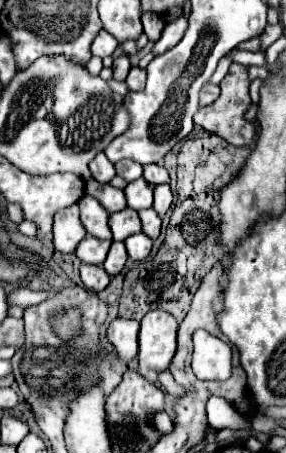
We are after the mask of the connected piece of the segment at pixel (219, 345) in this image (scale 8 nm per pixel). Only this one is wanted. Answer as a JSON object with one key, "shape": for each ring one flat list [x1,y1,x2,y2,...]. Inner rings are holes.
{"shape":[[197,331,193,351,193,371,199,379,229,379,231,375,231,347,207,331]]}

